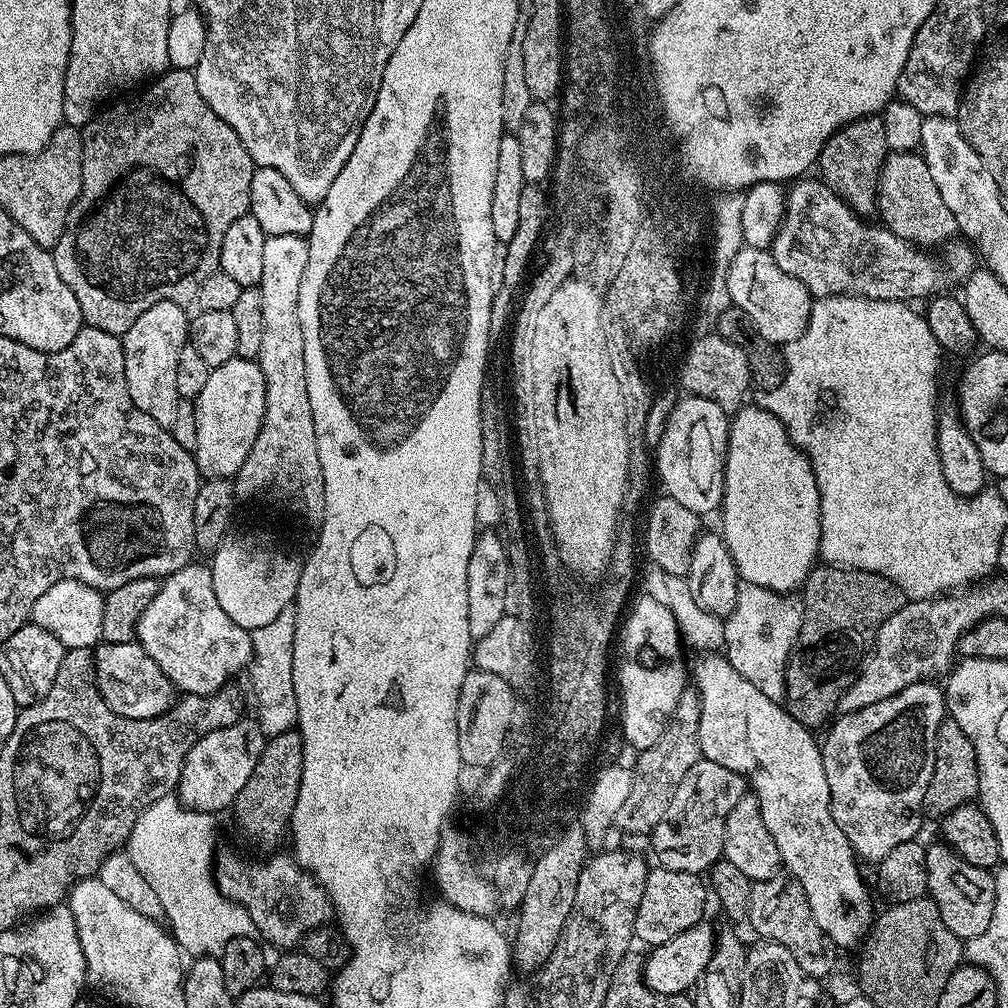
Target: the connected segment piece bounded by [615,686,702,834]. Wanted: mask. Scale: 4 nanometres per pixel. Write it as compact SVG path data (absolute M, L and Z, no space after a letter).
M689 686L684 689L682 698L676 707L676 715L662 734L662 738L658 738L654 746L643 749L637 755L640 757L637 758L636 764L634 763L630 798L626 798L622 810L618 810L616 815L615 827L621 828L621 833L648 834L651 833L654 826L658 826L662 814L666 814L666 806L670 798L674 798L674 790L678 790L678 782L682 782L690 766L694 766L702 758L698 736L699 725L700 697L695 687Z

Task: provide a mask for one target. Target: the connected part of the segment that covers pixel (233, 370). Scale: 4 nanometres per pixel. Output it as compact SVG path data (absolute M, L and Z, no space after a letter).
M236 356L230 362L222 362L222 366L212 369L210 378L206 378L206 386L202 389L202 394L196 396L194 403L196 406L194 423L198 425L198 446L194 455L201 477L210 480L235 477L242 462L246 462L246 456L250 454L254 440L258 438L258 430L266 414L266 378L259 363L241 356Z

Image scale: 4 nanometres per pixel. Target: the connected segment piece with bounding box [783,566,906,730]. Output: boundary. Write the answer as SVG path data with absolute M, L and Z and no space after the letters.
M817 566L812 569L812 573L808 575L807 580L802 585L802 609L803 620L801 622L801 630L797 636L796 644L789 654L788 665L785 667L785 690L783 703L791 716L797 720L798 723L804 724L810 730L816 730L819 724L827 725L829 723L828 715L833 711L834 713L840 707L840 699L844 697L844 692L851 686L853 680L856 678L858 669L861 667L862 661L865 659L866 653L871 649L872 645L876 643L876 635L882 626L882 622L886 622L886 618L890 618L895 612L906 603L904 591L898 587L894 582L890 582L890 578L886 578L882 574L874 574L866 570L858 570L857 568L833 568L831 566Z

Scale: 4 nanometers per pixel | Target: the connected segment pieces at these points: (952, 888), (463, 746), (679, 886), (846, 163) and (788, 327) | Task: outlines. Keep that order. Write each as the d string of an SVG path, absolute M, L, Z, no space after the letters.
M943 842L929 843L926 854L926 878L928 879L927 895L938 906L938 914L942 914L942 922L962 942L978 938L978 934L990 926L990 918L994 918L994 894L996 893L996 877L989 869L970 866Z
M473 667L462 678L458 694L458 754L461 764L486 767L498 758L502 744L506 739L506 730L510 729L510 714L514 714L517 694L507 681L498 678L498 674L486 674L486 670Z
M653 867L646 878L646 890L642 890L642 902L638 902L638 910L634 918L635 939L647 946L665 944L682 930L690 930L690 926L701 923L705 919L704 903L710 900L710 892L699 875L694 872L666 870Z
M883 115L863 116L842 126L824 143L818 161L819 179L830 186L834 194L841 196L858 215L871 217L871 212L873 215L877 211L876 187L880 181L880 168L889 151Z
M745 246L732 259L728 267L728 293L732 304L752 319L758 334L771 344L787 346L804 333L810 322L814 297L802 282L798 282L798 278L786 274L786 270L774 262L771 251L763 248Z

